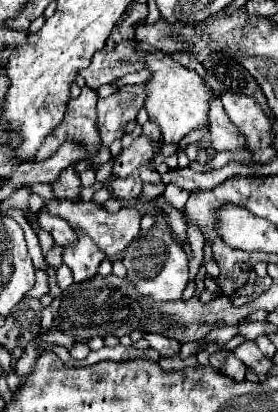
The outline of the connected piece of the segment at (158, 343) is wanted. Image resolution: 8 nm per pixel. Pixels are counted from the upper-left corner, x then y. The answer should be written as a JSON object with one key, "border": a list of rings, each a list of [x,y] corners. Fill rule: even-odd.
{"border":[[[146,333],[143,337],[150,343],[152,349],[156,349],[162,357],[174,357],[178,353],[180,343],[174,339],[168,339],[164,335],[156,335],[156,333]]]}

